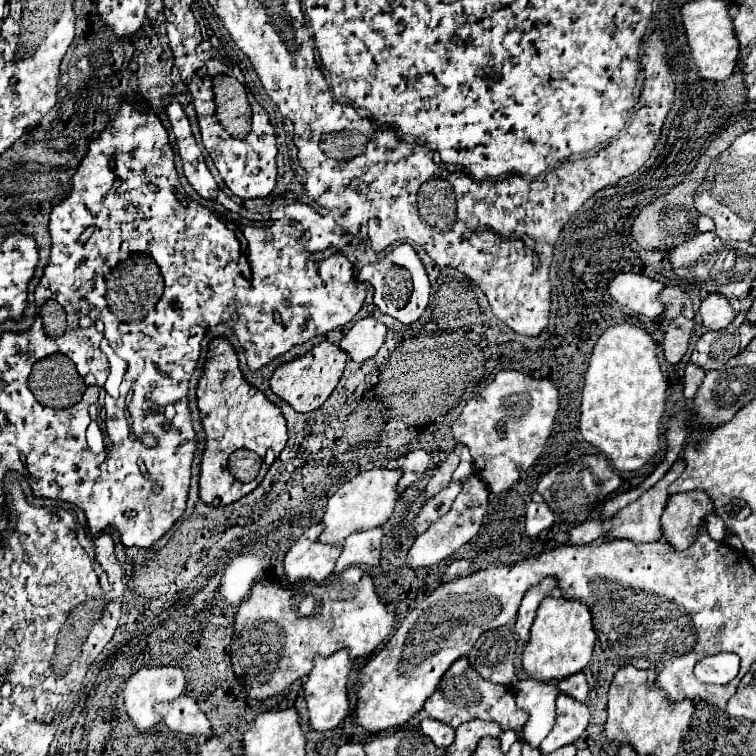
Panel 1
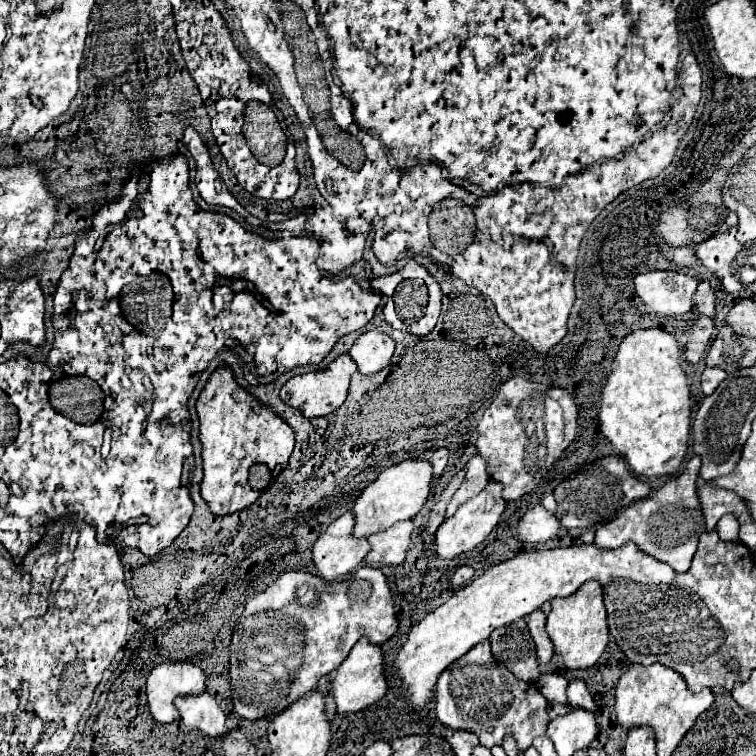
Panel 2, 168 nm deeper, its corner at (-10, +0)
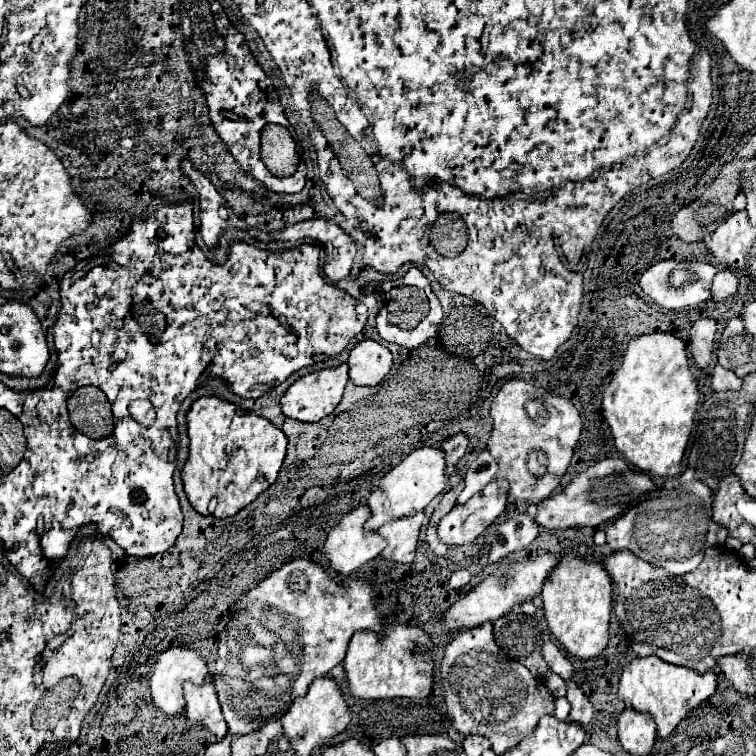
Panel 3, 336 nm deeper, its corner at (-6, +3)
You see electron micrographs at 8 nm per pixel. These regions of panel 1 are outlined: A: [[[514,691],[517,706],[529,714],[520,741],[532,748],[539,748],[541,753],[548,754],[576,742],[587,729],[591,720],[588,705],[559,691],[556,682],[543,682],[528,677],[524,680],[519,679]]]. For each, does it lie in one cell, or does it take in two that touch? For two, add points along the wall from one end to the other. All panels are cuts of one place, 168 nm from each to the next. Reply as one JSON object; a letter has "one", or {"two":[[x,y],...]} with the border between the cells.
{"A":{"two":[[559,691],[554,700],[553,725],[539,744],[539,747]]}}

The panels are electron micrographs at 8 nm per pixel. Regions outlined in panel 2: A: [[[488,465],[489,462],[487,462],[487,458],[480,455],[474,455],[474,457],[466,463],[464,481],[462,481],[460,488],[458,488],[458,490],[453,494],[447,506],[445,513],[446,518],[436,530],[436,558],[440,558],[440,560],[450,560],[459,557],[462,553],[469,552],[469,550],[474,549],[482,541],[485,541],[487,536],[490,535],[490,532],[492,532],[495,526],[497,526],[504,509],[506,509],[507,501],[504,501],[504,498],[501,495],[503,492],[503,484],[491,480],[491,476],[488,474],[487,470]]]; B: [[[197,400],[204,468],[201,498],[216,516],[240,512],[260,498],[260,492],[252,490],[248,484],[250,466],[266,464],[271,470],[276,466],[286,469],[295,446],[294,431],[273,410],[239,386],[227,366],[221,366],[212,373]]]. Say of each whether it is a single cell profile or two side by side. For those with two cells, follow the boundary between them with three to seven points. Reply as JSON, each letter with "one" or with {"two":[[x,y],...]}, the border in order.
{"A":{"two":[[490,478],[480,491],[464,501],[451,515],[446,517]]},"B":"one"}

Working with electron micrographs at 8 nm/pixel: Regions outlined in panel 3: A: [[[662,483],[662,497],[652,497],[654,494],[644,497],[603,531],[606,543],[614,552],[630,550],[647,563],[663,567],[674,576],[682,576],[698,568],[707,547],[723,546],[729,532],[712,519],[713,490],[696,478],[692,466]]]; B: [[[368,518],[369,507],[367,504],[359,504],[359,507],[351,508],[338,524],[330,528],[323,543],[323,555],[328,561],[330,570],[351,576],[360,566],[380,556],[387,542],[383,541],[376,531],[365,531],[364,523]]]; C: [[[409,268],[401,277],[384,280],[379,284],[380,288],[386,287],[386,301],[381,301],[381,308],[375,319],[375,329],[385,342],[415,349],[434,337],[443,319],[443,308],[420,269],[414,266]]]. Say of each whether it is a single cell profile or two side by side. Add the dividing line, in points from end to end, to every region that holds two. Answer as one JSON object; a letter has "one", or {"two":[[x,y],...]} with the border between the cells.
{"A":"one","B":"one","C":"one"}

